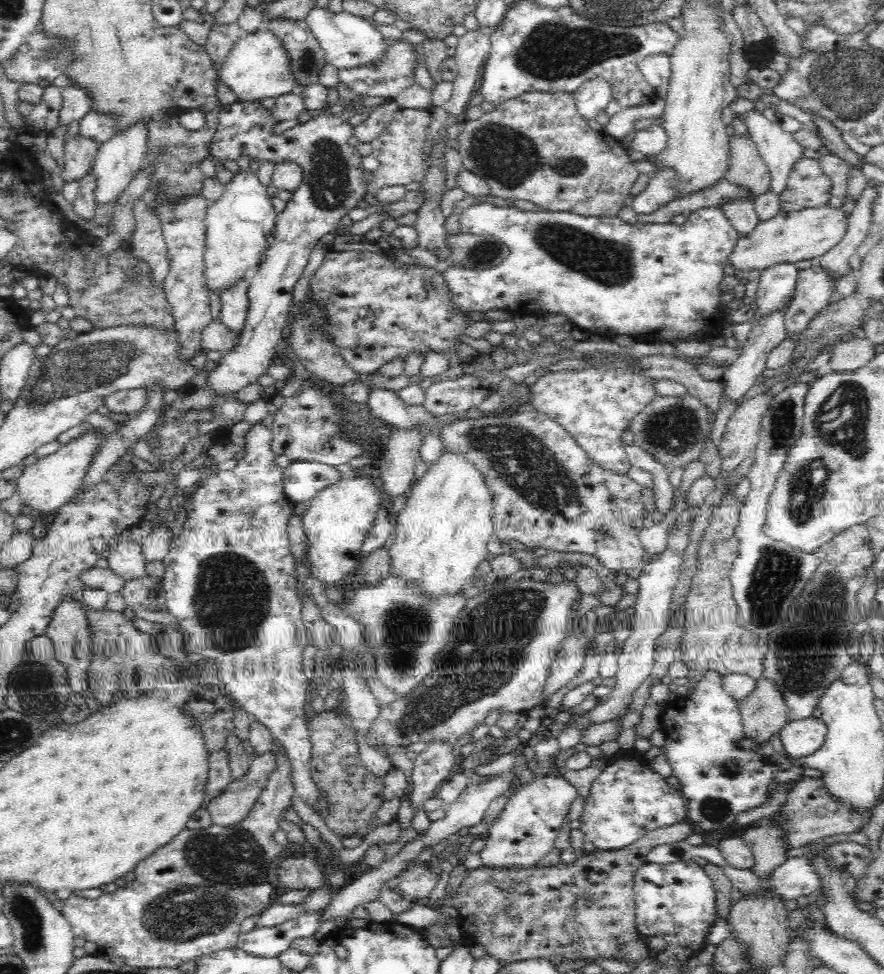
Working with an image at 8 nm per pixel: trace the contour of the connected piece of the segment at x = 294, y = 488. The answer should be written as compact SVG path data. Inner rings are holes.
M292 460L282 468L282 489L290 502L310 502L324 487L333 485L342 478L335 466Z

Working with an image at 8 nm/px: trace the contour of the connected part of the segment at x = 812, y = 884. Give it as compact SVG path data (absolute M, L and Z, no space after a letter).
M809 854L790 857L773 870L767 888L773 888L778 897L798 899L818 892L821 886L821 876L817 873Z

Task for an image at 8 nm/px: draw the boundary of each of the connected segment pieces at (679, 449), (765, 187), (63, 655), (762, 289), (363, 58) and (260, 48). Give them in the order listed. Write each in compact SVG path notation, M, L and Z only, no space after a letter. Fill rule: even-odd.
M689 392L683 395L654 396L631 421L628 431L633 433L632 445L639 446L650 457L663 464L668 472L686 468L690 462L700 461L700 455L710 442L710 434L716 420L716 412L702 404Z
M750 134L730 136L729 170L725 178L739 187L748 188L754 198L769 190L770 169Z
M72 597L64 599L54 609L52 622L46 628L45 636L52 642L55 660L65 667L70 689L86 698L85 693L89 690L87 671L91 664L91 635L80 602L74 601Z
M792 262L774 264L762 272L756 300L752 304L757 318L788 304L795 294L798 272L799 269Z
M314 7L304 19L325 52L327 64L338 69L376 64L386 51L385 38L368 22L344 10L332 12L328 8Z
M265 27L250 31L234 42L226 62L219 70L219 79L233 90L242 102L276 98L299 91L291 71L288 53L275 34Z

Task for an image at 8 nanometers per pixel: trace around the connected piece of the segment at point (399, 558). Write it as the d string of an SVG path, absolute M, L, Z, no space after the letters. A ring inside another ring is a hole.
M442 446L440 456L428 464L422 478L413 482L406 494L408 500L394 518L395 540L389 549L391 573L399 578L410 578L419 585L421 594L438 598L440 594L457 594L470 585L476 566L486 559L486 545L494 539L493 505L491 492L473 462L461 452L453 452Z

